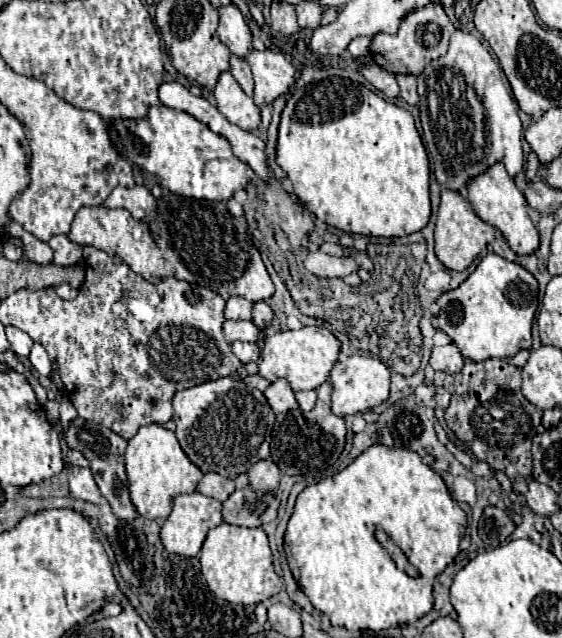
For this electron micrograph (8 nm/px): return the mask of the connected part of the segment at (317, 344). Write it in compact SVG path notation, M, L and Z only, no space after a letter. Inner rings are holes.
M303 326L301 330L285 330L265 338L265 346L259 358L259 376L275 382L277 378L285 378L293 392L299 390L315 390L327 378L337 362L341 342L325 328L325 326Z

